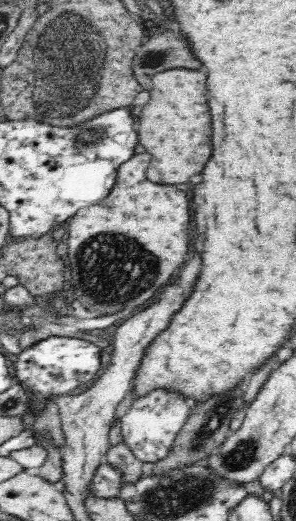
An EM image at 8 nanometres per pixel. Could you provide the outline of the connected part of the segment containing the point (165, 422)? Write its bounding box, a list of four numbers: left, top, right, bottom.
[120,388,192,467]

